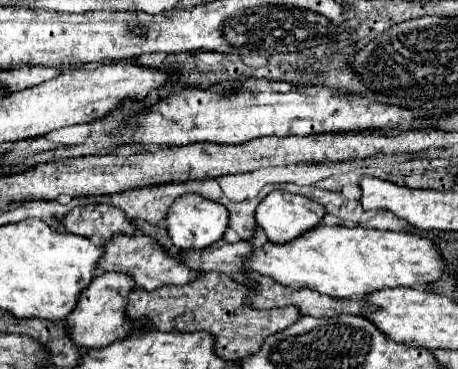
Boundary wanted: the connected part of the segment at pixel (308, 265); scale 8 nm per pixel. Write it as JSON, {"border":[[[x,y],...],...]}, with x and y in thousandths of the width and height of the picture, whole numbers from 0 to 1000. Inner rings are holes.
{"border":[[[692,610],[627,659],[583,653],[574,669],[557,669],[552,686],[535,696],[531,718],[539,734],[583,745],[609,772],[635,783],[670,778],[736,810],[793,810],[810,789],[845,778],[910,778],[910,767],[932,772],[963,751],[963,696],[954,696],[945,653],[880,626],[753,610]]]}

